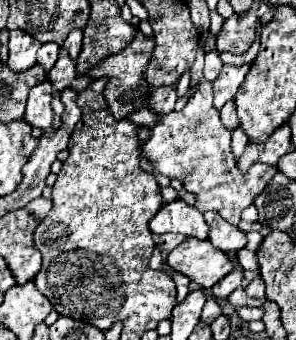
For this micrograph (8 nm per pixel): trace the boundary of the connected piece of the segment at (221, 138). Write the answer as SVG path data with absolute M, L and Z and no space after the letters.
M198 82L188 104L178 112L156 114L156 124L148 126L150 136L144 142L142 154L154 166L156 172L178 178L184 188L198 196L196 208L200 212L216 210L230 224L240 222L240 212L252 204L254 196L266 186L266 182L278 172L270 164L252 164L248 172L236 168L236 160L230 148L232 132L220 122L220 114L212 104L212 82Z

